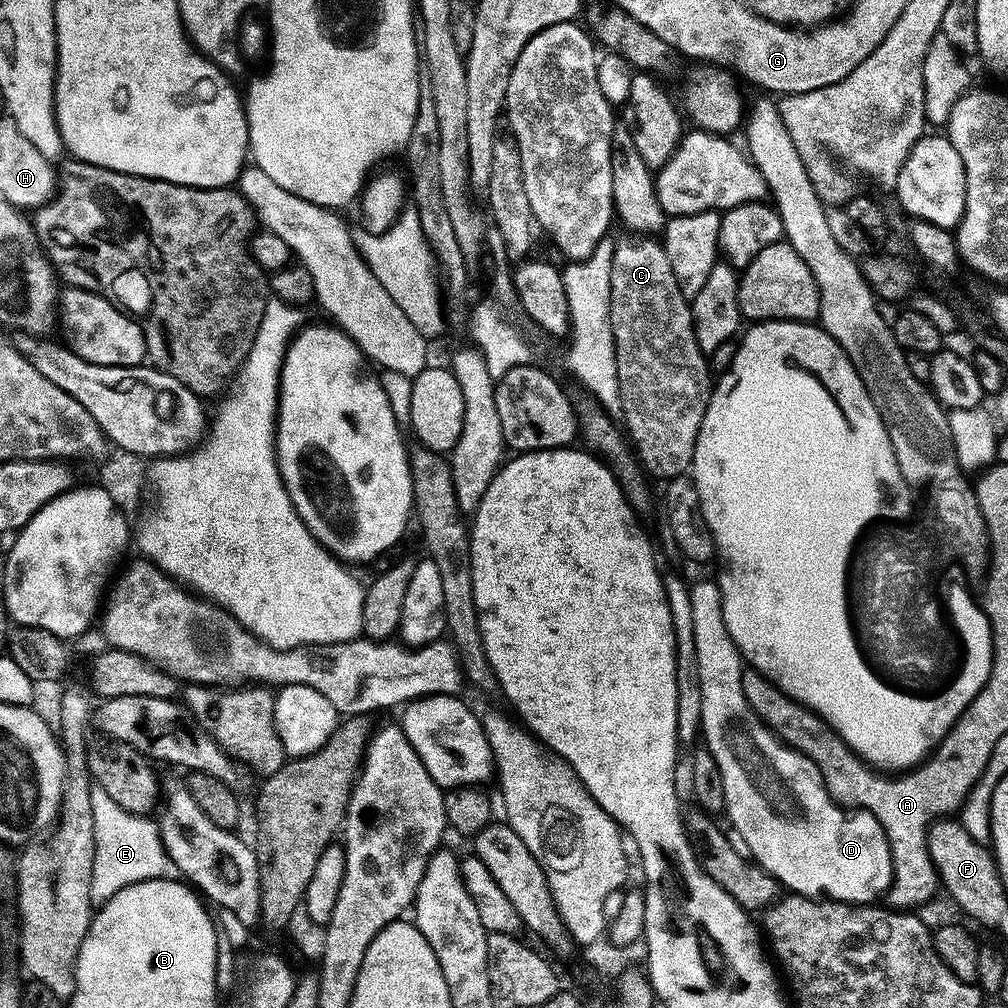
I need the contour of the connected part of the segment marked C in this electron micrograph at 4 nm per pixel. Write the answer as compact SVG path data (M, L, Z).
M644 238L640 241L641 244L622 244L622 242L617 243L613 250L612 256L612 273L610 274L610 284L609 290L607 294L608 305L610 306L610 314L612 315L612 337L614 338L614 342L616 343L616 365L618 366L618 382L620 383L620 408L622 409L622 413L624 412L624 424L623 427L626 429L628 427L627 435L630 437L632 435L632 440L636 443L636 452L640 455L640 460L644 463L644 468L649 472L652 476L664 476L663 478L671 478L673 476L679 476L681 474L687 473L689 469L692 467L692 455L694 454L694 446L696 445L696 439L698 438L698 430L702 426L702 418L706 414L706 410L708 409L708 397L710 395L710 380L708 384L708 376L710 377L710 369L709 369L709 361L706 359L705 353L701 352L700 347L698 346L698 342L696 341L696 327L692 325L692 310L689 304L689 301L685 296L680 292L680 287L678 286L678 282L674 278L674 274L672 273L672 267L670 266L670 262L666 258L666 254L664 253L663 247L659 243L651 244L651 239Z

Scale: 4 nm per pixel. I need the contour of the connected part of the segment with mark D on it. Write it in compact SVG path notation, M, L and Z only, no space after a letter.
M708 580L701 584L693 583L690 606L694 614L694 650L697 652L701 680L702 744L718 762L724 787L724 812L740 835L739 843L746 849L747 855L789 893L861 906L879 901L876 899L879 896L881 899L892 887L893 874L892 851L878 818L863 810L845 810L837 804L824 785L824 773L818 765L809 756L785 744L746 702L746 694L742 694L745 665L740 649L726 630L720 609L719 587Z

